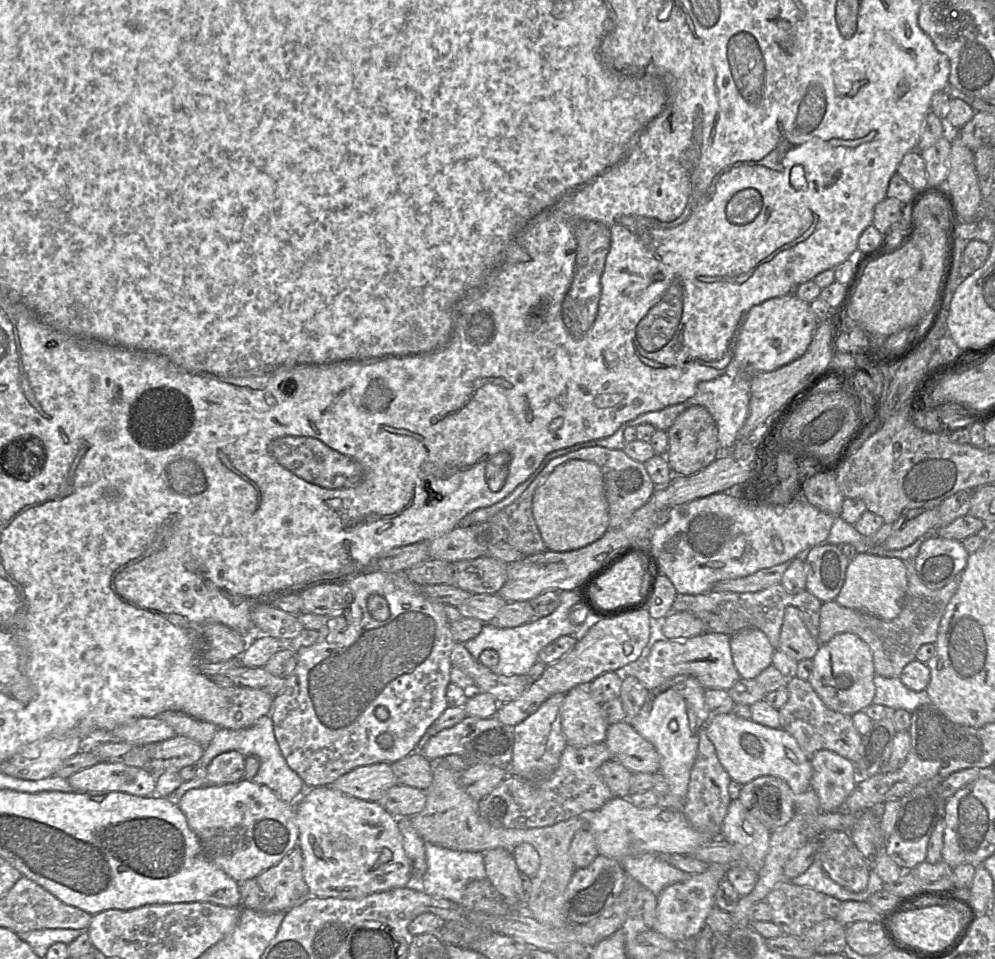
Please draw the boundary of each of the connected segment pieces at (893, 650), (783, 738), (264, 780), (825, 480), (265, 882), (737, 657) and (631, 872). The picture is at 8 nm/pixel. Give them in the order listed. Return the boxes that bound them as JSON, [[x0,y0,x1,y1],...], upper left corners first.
[[819,561,961,678],[706,715,819,814],[197,715,305,804],[802,473,845,516],[239,846,310,913],[730,629,775,680],[619,853,693,897]]

